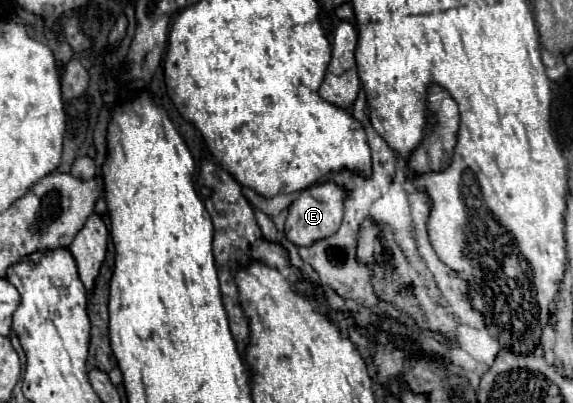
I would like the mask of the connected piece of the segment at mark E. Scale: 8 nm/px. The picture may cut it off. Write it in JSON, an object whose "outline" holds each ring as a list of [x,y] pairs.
{"outline":[[[326,181],[320,185],[312,185],[300,193],[300,197],[290,205],[290,213],[286,219],[286,237],[294,245],[312,245],[318,239],[330,237],[338,231],[344,215],[344,201],[346,201],[346,189]]]}

